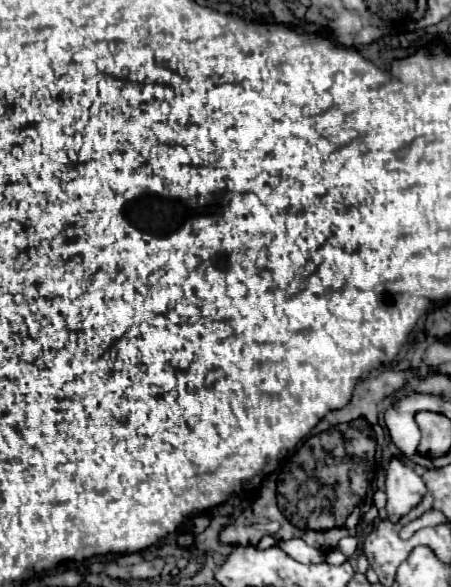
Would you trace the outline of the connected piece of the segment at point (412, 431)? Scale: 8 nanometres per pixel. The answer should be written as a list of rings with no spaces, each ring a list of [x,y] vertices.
[[[392,405],[384,413],[384,423],[390,431],[392,441],[398,445],[402,453],[418,453],[418,441],[420,441],[420,429],[414,421],[414,413],[398,413],[398,407]]]

